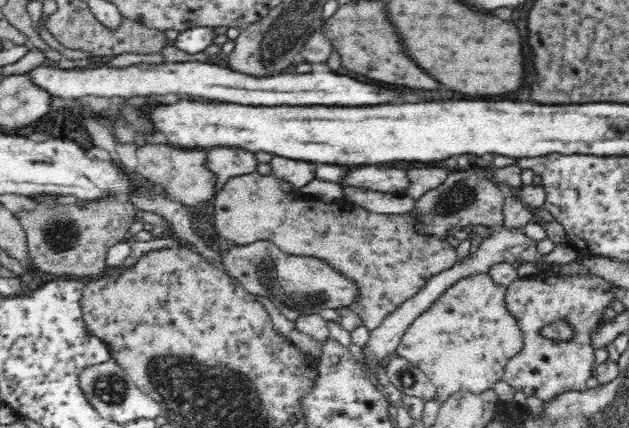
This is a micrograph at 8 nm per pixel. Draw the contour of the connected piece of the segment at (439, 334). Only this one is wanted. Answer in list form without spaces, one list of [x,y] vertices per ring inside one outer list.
[[[488,273],[461,277],[449,285],[424,312],[418,313],[413,324],[405,330],[396,355],[414,363],[430,379],[442,403],[461,390],[478,394],[495,388],[504,377],[505,366],[523,347],[522,330],[519,330],[514,317],[504,304],[504,292],[505,286],[494,283]]]

